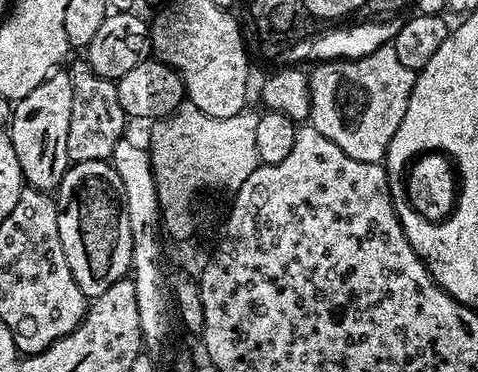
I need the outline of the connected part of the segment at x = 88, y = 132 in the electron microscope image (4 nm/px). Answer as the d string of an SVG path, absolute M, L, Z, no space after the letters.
M84 59L74 62L67 72L73 87L69 134L66 140L69 162L108 161L114 147L125 136L126 114L118 99L116 81L107 81L102 75L98 75Z

